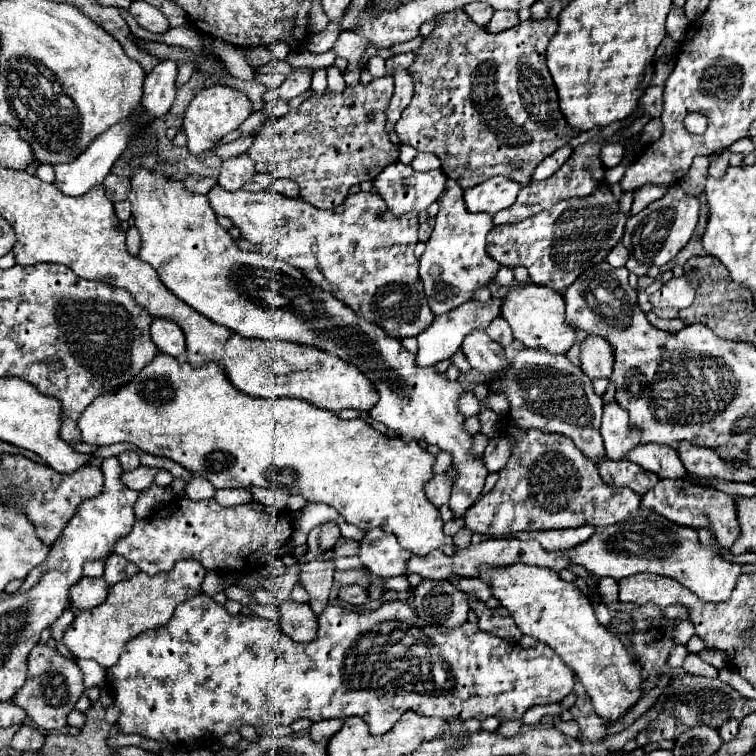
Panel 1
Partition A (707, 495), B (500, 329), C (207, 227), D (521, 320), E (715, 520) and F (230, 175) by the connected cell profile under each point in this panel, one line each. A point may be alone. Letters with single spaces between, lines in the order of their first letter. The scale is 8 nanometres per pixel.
A E
B
C
D
F

